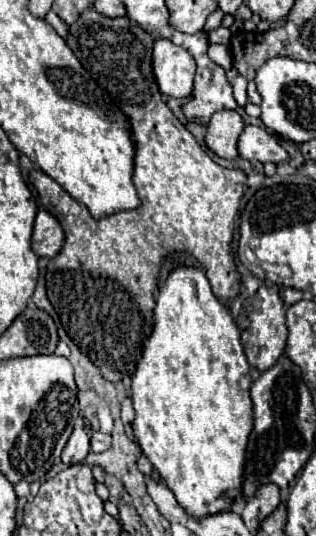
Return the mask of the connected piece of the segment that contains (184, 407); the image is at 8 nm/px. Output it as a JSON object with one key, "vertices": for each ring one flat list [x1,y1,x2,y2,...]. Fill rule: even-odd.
{"vertices":[[192,266,172,268,158,290,154,326,132,374,132,402,136,412,132,428,144,456,174,492,178,504,194,518,230,510,240,496,240,472,244,470,246,444,254,420,250,386,252,370,246,362,240,330,230,308,214,296,202,270]]}

